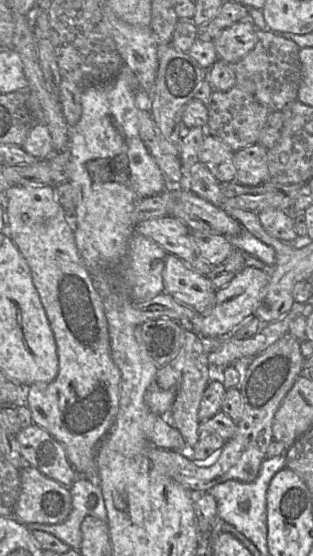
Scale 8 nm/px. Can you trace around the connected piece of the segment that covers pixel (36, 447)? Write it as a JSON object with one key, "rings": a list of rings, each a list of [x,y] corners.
{"rings":[[[33,423],[21,429],[16,439],[27,463],[48,478],[67,488],[78,478],[63,445],[41,426]]]}

